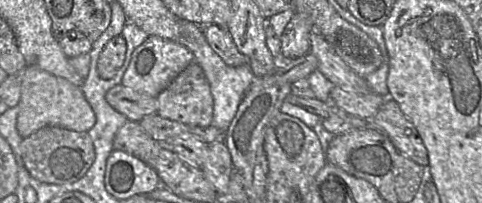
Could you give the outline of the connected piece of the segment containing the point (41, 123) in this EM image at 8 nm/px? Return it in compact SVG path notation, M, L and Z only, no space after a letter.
M27 65L23 69L21 97L17 107L19 109L17 131L23 138L43 127L61 127L76 132L88 132L96 122L96 114L80 86L32 65Z

